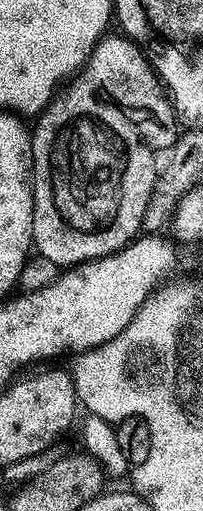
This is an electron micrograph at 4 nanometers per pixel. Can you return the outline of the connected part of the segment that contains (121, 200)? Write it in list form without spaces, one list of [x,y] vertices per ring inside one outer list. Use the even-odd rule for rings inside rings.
[[[111,34],[99,40],[78,74],[34,120],[31,131],[35,193],[31,242],[38,254],[49,257],[60,269],[111,255],[143,231],[145,209],[157,174],[155,151],[166,152],[177,138],[175,108],[151,60],[139,44],[122,34]]]

